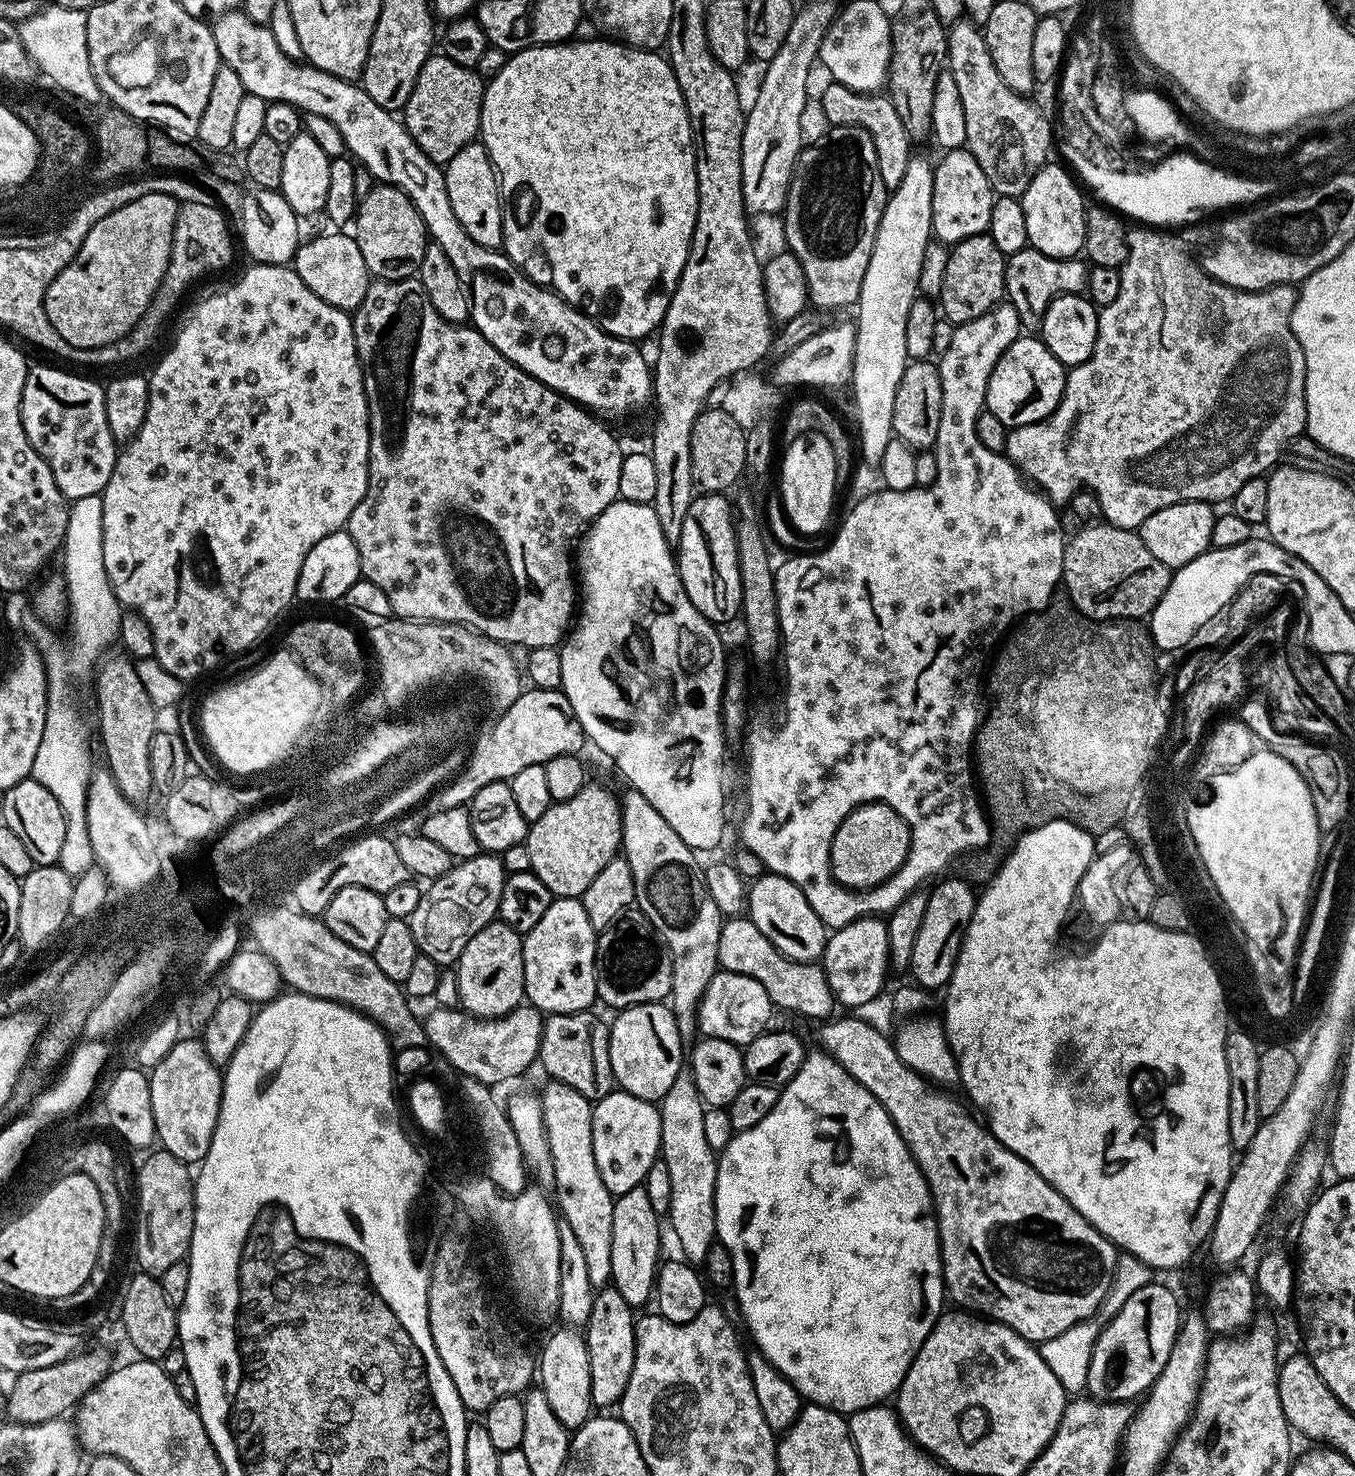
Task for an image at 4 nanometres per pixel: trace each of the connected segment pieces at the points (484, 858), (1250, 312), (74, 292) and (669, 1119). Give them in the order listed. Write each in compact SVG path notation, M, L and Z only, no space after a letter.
M482 852L472 859L459 861L446 874L431 881L420 895L418 910L408 919L417 951L433 958L442 968L455 965L466 943L499 915L507 877L503 859L495 853Z
M1156 226L1129 227L1128 261L1119 268L1118 298L1114 298L1110 306L1099 309L1100 325L1098 338L1094 342L1094 354L1090 354L1086 362L1071 365L1064 377L1064 393L1055 410L1044 420L1011 429L1004 447L1008 460L1020 471L1020 475L1039 488L1053 504L1067 505L1077 492L1088 489L1098 498L1103 519L1107 523L1133 530L1139 529L1140 524L1159 508L1174 506L1183 500L1231 501L1232 496L1238 494L1242 482L1250 482L1250 478L1255 476L1264 476L1277 463L1275 460L1282 456L1293 438L1305 435L1308 427L1304 355L1292 329L1297 289L1290 284L1275 284L1273 288L1261 288L1259 292L1244 292L1241 288L1226 286L1205 274L1197 257L1188 256L1182 241L1164 232L1167 231Z
M142 194L142 198L134 198L134 202L118 206L118 210L106 214L106 218L90 226L90 234L86 234L75 258L56 273L44 292L46 318L50 326L54 326L66 342L70 342L70 346L94 348L112 344L122 339L143 318L166 274L172 253L174 226L181 207L181 201L170 194Z
M681 1070L674 1078L674 1086L658 1101L662 1138L660 1156L670 1170L670 1206L667 1219L672 1219L672 1232L680 1243L683 1259L693 1265L703 1265L706 1254L716 1240L716 1215L714 1214L714 1186L716 1185L717 1153L706 1142L704 1132L705 1102L694 1086L691 1071Z

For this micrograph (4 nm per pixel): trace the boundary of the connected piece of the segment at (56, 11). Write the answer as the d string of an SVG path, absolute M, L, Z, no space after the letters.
M53 3L51 6L41 7L29 20L21 20L18 27L22 40L22 46L28 52L35 67L45 72L58 87L80 100L92 104L96 99L101 99L102 93L98 82L94 78L94 70L90 66L90 54L88 53L88 39L86 38L86 26L88 25L88 14L83 8L63 8Z

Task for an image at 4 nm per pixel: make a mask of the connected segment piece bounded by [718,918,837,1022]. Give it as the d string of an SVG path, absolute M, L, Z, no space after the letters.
M728 918L720 925L718 938L718 958L720 968L734 974L746 974L754 978L754 982L762 982L766 994L770 994L773 1005L777 1009L785 1008L788 1012L797 1012L800 1016L809 1016L815 1022L823 1022L833 1015L832 1008L837 1007L832 997L830 986L826 982L826 974L819 963L798 962L782 955L747 918Z

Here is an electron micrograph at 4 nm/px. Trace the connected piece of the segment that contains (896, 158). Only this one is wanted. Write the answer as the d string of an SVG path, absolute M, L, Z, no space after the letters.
M824 92L820 96L820 104L828 108L832 104L832 124L841 128L861 128L870 134L874 142L874 150L878 154L878 170L882 174L882 182L889 190L898 187L902 177L906 175L906 166L914 155L913 141L910 139L906 126L902 126L902 118L898 118L898 110L894 110L891 99L884 94L876 94L871 98L867 92L853 92L850 99L856 104L864 104L864 112L848 113L847 95L835 96L832 92Z

